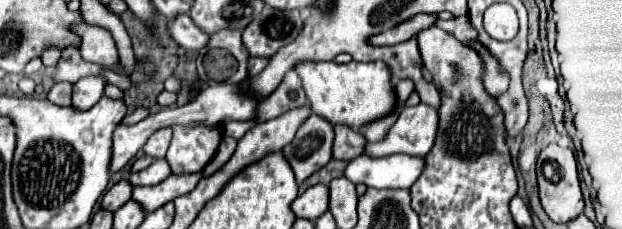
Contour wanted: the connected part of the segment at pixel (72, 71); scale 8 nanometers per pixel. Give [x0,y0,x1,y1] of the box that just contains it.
[55,47,101,83]

